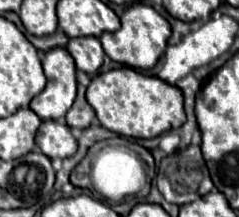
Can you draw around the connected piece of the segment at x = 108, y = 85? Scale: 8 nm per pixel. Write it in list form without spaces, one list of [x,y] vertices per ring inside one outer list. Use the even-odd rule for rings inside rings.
[[[131,67],[95,75],[87,87],[87,101],[95,109],[99,123],[123,137],[153,139],[165,131],[179,129],[187,121],[183,109],[183,93],[179,87],[155,75],[143,75]]]

